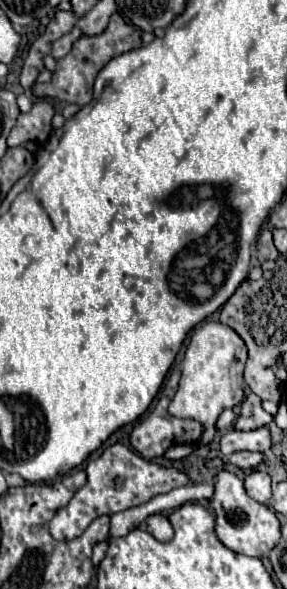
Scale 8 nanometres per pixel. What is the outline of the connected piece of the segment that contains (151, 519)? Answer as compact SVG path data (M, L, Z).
M149 515L143 523L143 529L149 531L159 541L171 541L173 539L173 527L169 525L167 517L163 515Z

